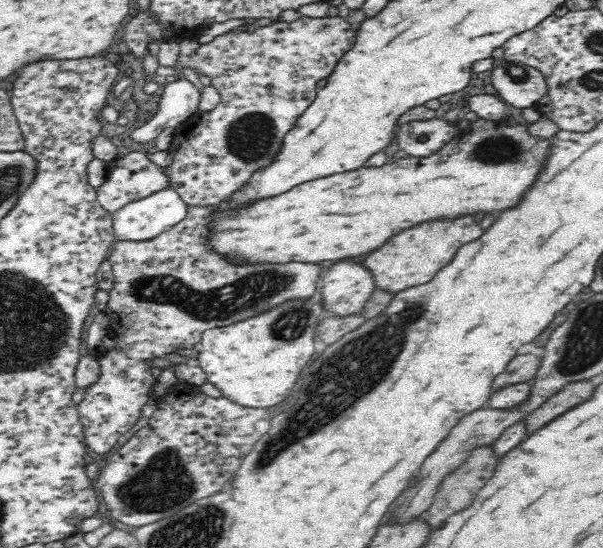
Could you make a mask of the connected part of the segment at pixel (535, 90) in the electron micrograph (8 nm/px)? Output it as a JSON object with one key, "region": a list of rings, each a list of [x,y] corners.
{"region":[[[500,60],[490,75],[493,87],[516,111],[535,106],[549,91],[540,70],[516,61]]]}

